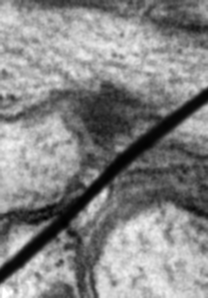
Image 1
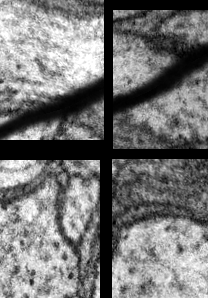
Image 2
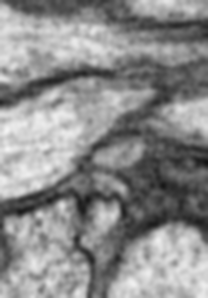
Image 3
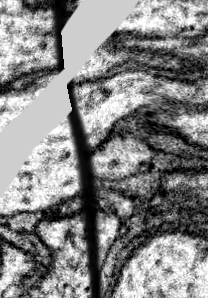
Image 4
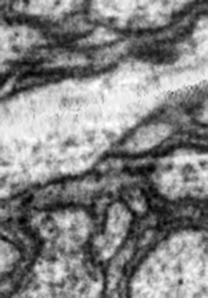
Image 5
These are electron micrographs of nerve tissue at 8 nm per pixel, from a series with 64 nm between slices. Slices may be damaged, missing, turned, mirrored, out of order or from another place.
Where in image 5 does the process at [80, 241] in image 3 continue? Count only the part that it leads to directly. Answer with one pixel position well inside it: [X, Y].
[104, 245]

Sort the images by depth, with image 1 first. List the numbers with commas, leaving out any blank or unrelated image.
1, 2, 3, 4, 5

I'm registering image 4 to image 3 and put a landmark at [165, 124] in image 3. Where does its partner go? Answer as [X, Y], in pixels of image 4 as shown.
[163, 132]

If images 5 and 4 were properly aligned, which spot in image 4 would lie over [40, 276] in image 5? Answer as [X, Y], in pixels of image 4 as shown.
[67, 289]

